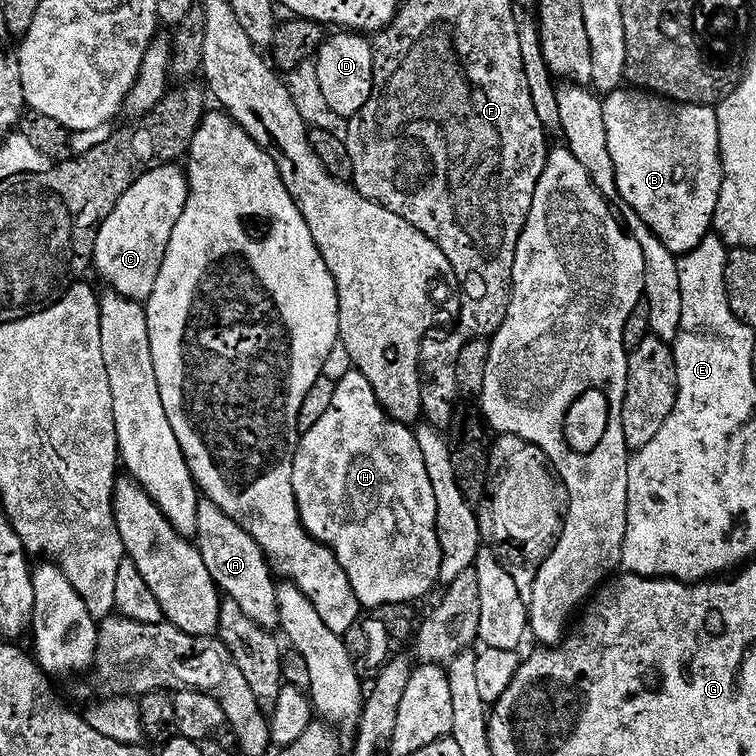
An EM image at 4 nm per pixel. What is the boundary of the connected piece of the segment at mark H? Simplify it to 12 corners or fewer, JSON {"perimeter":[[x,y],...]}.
{"perimeter":[[358,371],[300,437],[294,498],[365,609],[440,584],[415,431]]}

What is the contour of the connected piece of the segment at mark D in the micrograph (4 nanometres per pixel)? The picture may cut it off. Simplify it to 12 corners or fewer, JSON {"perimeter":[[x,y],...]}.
{"perimeter":[[351,30],[314,57],[320,96],[336,116],[366,106],[372,45]]}

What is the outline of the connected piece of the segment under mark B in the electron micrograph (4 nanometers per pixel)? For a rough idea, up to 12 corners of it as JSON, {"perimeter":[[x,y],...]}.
{"perimeter":[[603,97],[620,200],[677,258],[713,231],[716,108]]}

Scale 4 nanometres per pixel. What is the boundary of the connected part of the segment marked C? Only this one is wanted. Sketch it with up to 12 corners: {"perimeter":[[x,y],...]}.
{"perimeter":[[183,167],[141,174],[96,231],[94,272],[147,302],[186,210]]}

